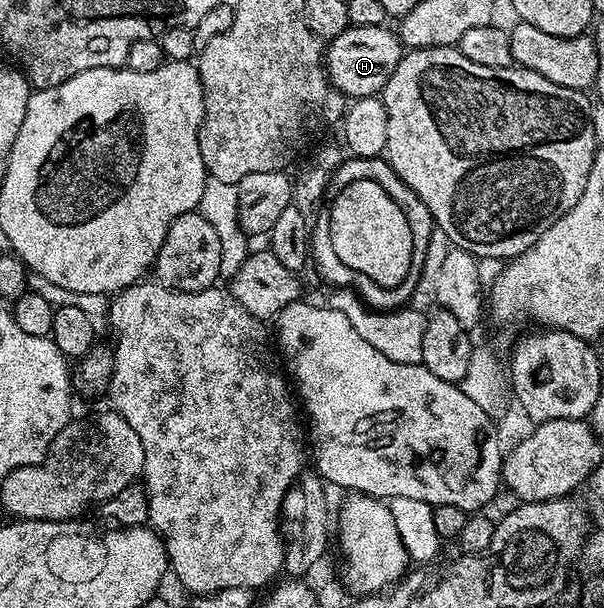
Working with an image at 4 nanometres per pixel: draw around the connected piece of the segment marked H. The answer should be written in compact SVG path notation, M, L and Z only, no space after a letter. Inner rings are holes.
M350 25L325 47L324 65L326 74L330 77L330 85L347 99L372 98L381 95L392 72L396 72L396 64L400 64L404 47L401 38L390 29L389 25L372 28Z

